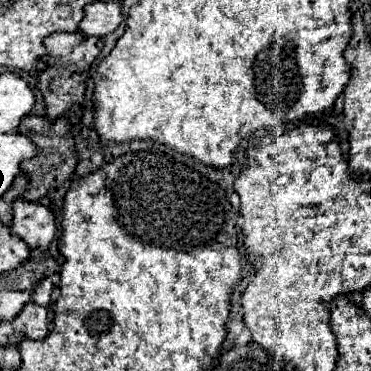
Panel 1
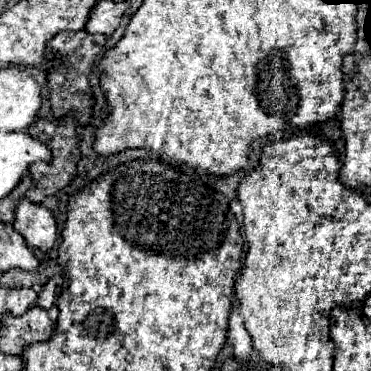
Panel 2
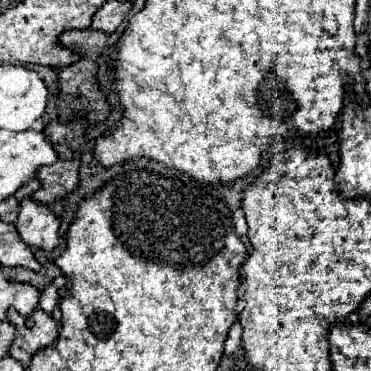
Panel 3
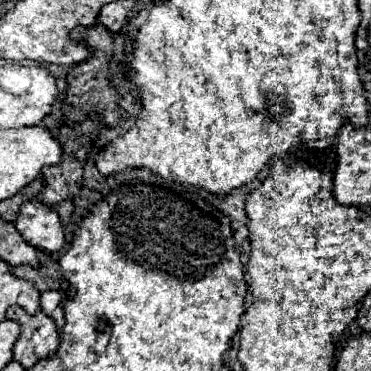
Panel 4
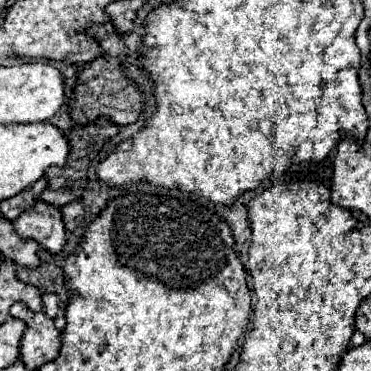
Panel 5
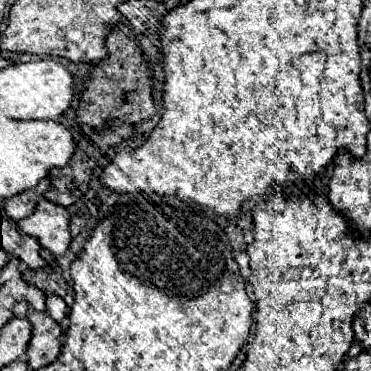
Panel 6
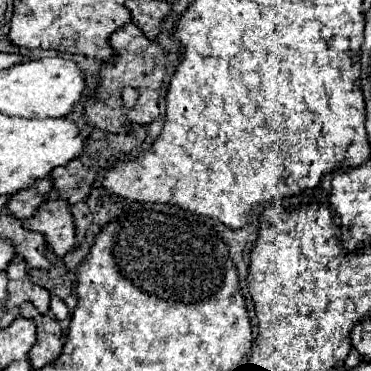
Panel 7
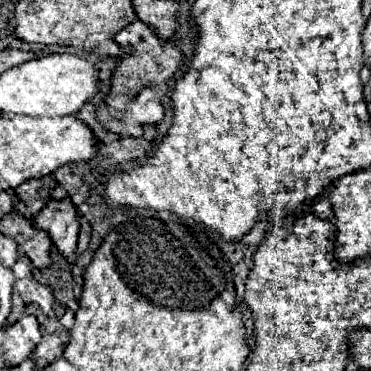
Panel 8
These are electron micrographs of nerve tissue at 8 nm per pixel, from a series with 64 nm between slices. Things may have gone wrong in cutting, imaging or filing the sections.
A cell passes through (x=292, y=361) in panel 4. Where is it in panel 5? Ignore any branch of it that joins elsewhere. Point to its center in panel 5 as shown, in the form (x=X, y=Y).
(x=311, y=265)

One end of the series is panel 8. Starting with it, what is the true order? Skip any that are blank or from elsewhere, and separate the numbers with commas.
8, 7, 6, 5, 4, 3, 2, 1

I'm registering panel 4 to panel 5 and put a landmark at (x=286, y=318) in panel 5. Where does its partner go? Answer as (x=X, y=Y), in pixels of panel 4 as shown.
(x=286, y=318)

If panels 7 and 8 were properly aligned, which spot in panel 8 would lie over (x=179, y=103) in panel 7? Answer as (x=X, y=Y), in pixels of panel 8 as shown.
(x=179, y=103)

